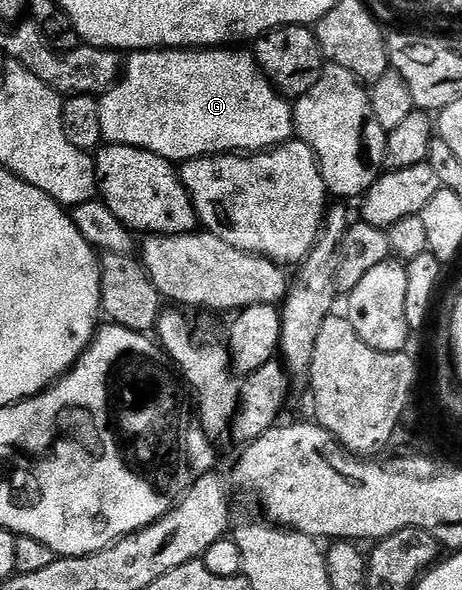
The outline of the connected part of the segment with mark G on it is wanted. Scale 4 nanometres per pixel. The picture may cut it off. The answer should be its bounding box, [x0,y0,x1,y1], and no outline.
[98,49,294,161]

